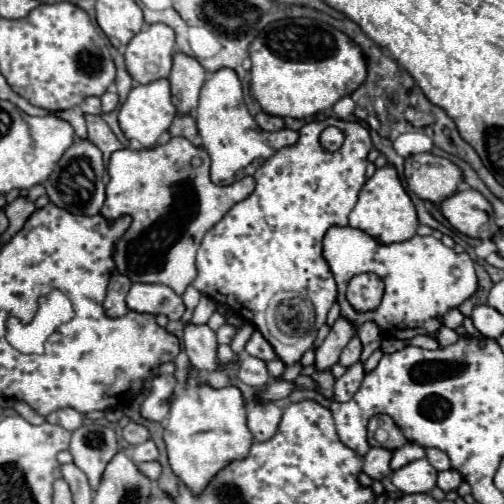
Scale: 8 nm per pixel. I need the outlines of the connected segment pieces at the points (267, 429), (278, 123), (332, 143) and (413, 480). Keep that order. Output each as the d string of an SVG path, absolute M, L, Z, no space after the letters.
M274 402L254 404L248 412L248 428L254 440L268 440L272 432L276 432L276 424L280 424L280 408Z
M258 112L256 114L256 122L258 122L260 128L264 128L268 132L284 128L284 120L280 116L272 116L272 114L266 114L266 112Z
M334 126L328 128L328 150L338 150L342 146L344 138L342 138L342 132Z
M420 458L396 470L392 474L392 482L404 494L416 494L416 492L430 492L436 486L436 476L438 472L430 466L430 462L426 458Z

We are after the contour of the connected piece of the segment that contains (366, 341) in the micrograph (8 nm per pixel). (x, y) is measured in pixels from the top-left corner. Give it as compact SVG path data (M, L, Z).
M364 322L364 324L360 326L360 330L358 330L358 336L360 336L362 346L364 346L364 350L362 350L362 358L360 358L360 360L366 362L368 356L370 356L376 348L380 348L382 332L380 332L380 328L378 328L376 322Z

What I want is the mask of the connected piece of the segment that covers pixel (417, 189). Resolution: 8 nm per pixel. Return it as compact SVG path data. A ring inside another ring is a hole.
M416 154L414 160L420 162L420 168L414 170L408 178L408 188L420 200L440 204L460 190L460 184L464 182L462 170L448 158L434 154Z

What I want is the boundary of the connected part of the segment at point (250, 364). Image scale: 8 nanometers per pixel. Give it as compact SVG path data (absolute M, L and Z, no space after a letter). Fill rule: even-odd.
M244 356L240 370L238 370L238 378L252 386L252 388L264 388L270 382L270 374L266 370L266 362L254 356Z

